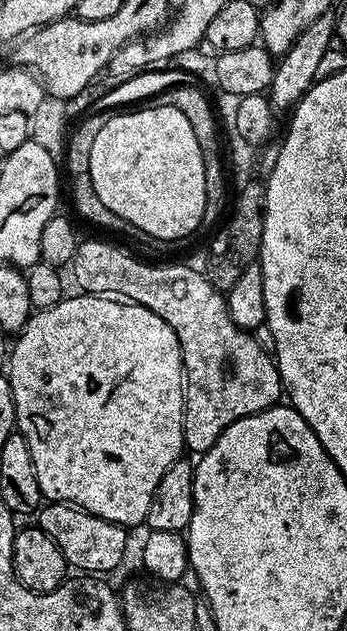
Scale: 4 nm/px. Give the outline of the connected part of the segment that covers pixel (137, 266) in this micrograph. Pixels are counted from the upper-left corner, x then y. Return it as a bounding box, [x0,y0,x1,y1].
[71,240,283,455]

